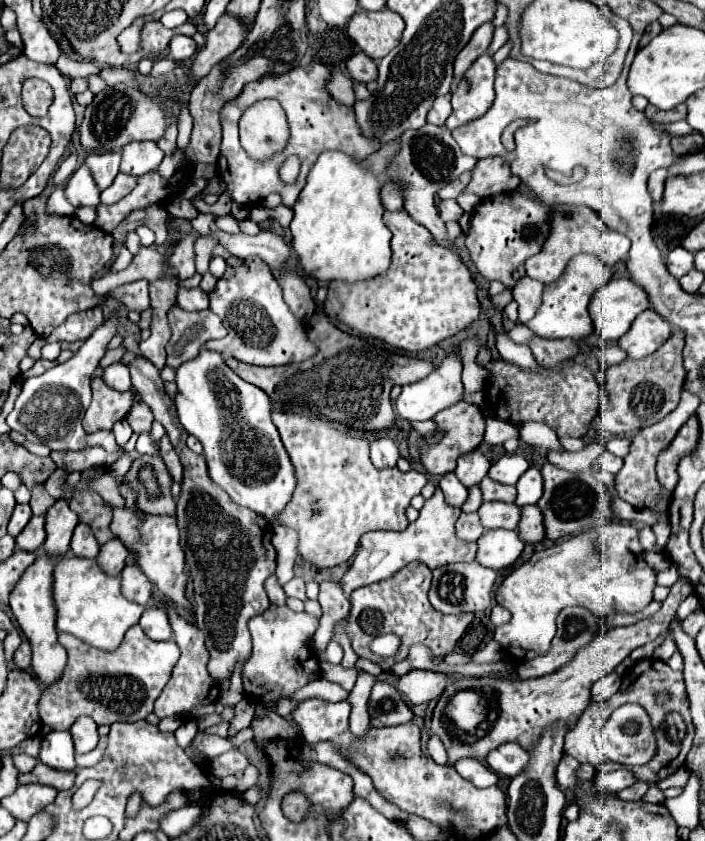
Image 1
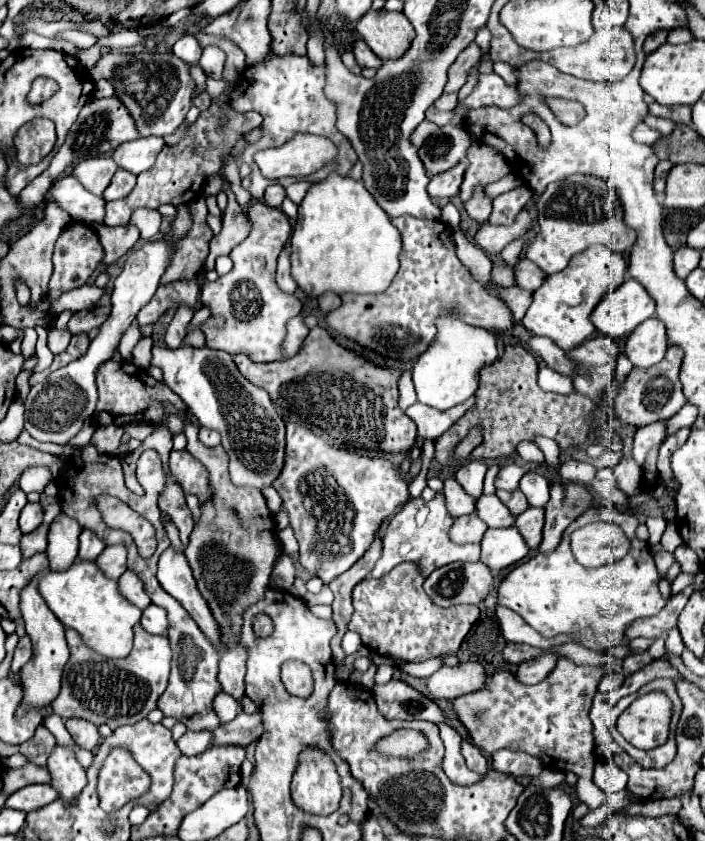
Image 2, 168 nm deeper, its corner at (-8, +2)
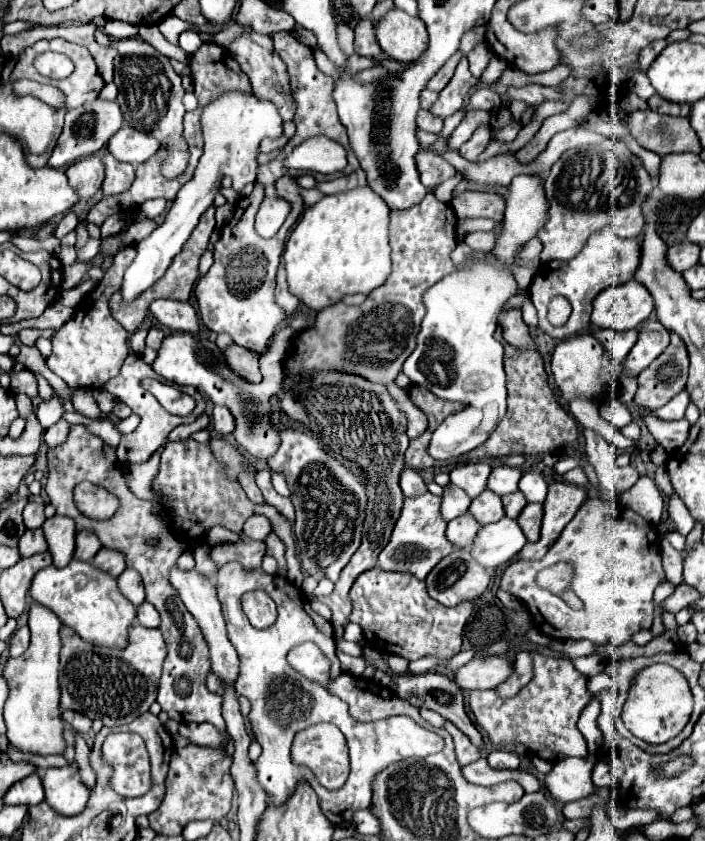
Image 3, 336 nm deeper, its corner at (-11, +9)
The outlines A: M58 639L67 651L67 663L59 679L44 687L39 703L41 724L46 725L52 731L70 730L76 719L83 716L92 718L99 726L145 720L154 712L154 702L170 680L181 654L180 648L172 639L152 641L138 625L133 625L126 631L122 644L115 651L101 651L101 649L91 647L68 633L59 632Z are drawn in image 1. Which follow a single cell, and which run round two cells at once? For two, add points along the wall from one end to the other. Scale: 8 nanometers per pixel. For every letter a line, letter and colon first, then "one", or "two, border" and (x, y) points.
A: one

